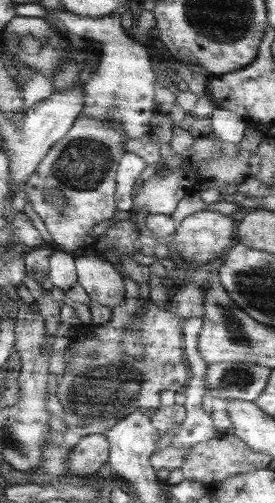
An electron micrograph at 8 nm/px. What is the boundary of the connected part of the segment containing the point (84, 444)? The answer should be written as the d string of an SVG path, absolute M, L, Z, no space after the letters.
M93 434L80 437L70 449L66 459L66 470L70 476L79 479L82 476L92 476L106 464L108 458L108 442L103 434Z

